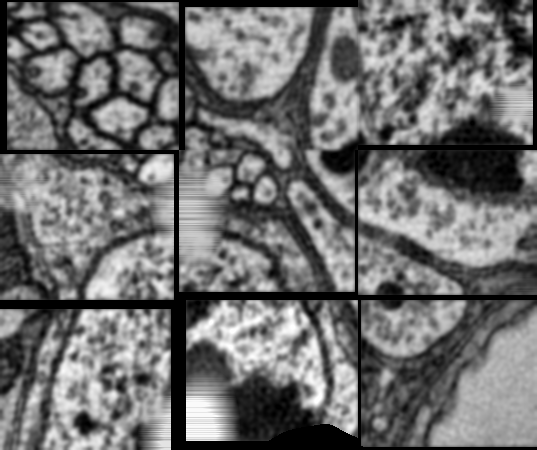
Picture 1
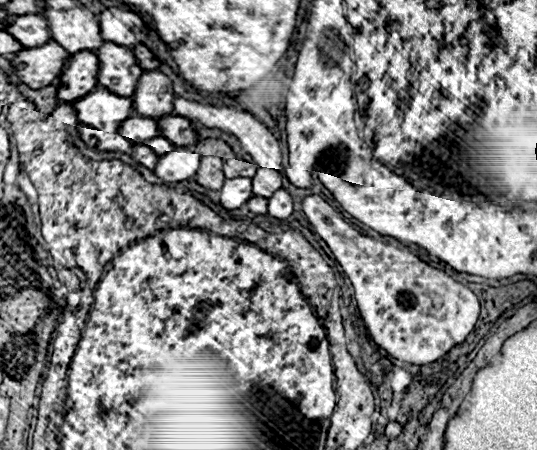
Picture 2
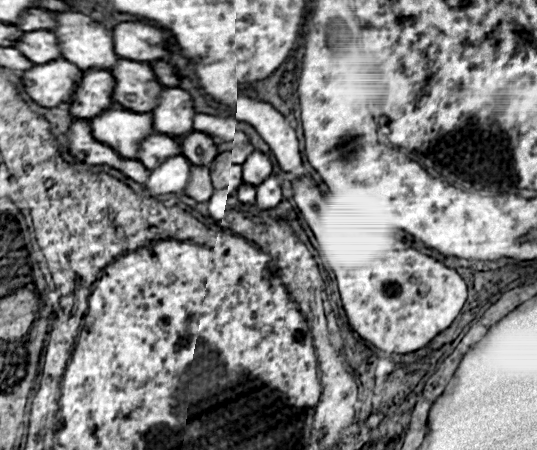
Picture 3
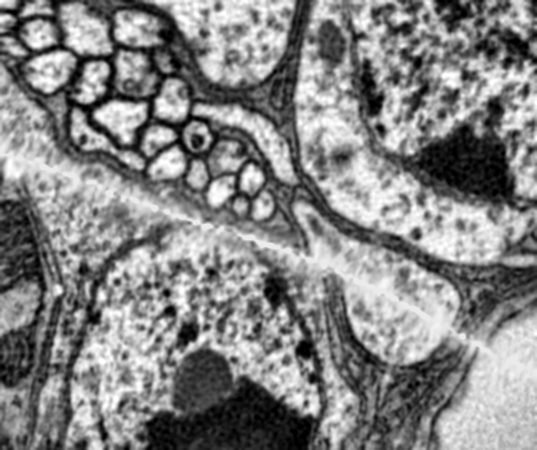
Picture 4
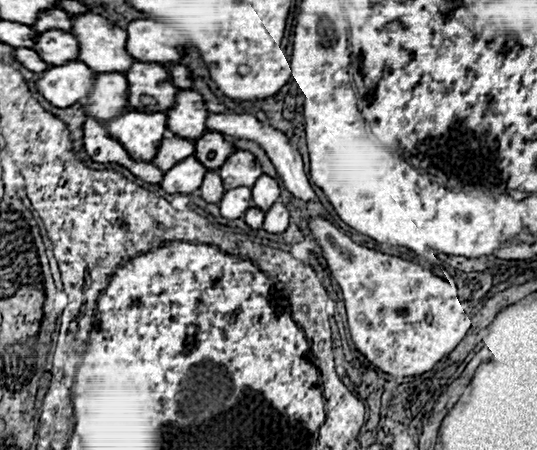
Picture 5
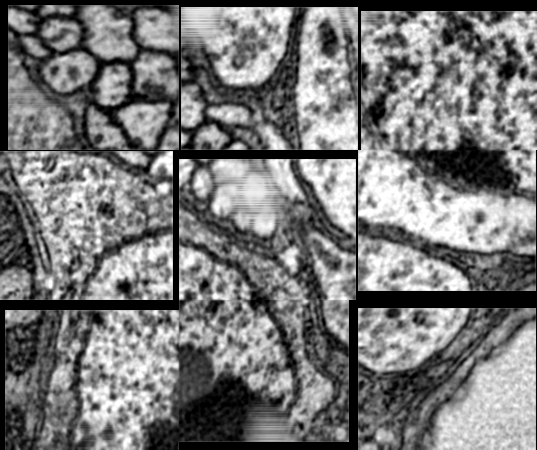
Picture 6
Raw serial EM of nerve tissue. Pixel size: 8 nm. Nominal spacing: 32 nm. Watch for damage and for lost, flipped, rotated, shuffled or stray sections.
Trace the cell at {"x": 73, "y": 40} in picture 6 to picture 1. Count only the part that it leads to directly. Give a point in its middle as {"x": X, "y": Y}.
{"x": 41, "y": 36}

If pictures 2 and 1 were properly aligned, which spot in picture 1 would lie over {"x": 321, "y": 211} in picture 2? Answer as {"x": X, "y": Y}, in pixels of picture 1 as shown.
{"x": 305, "y": 198}

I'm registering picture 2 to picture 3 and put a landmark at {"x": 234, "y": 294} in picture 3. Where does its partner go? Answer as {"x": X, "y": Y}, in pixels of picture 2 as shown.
{"x": 246, "y": 301}

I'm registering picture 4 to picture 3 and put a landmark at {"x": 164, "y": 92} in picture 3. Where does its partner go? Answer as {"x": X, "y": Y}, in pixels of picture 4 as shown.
{"x": 160, "y": 79}

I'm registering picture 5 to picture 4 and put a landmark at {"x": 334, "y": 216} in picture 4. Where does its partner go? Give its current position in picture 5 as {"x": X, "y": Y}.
{"x": 348, "y": 228}

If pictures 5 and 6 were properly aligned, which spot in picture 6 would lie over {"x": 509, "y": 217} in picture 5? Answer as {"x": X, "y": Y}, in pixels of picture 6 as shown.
{"x": 522, "y": 215}

